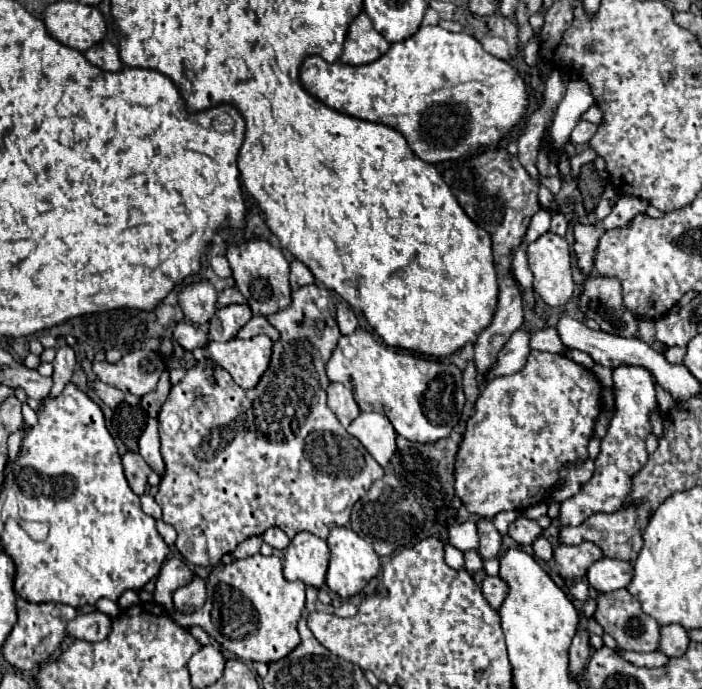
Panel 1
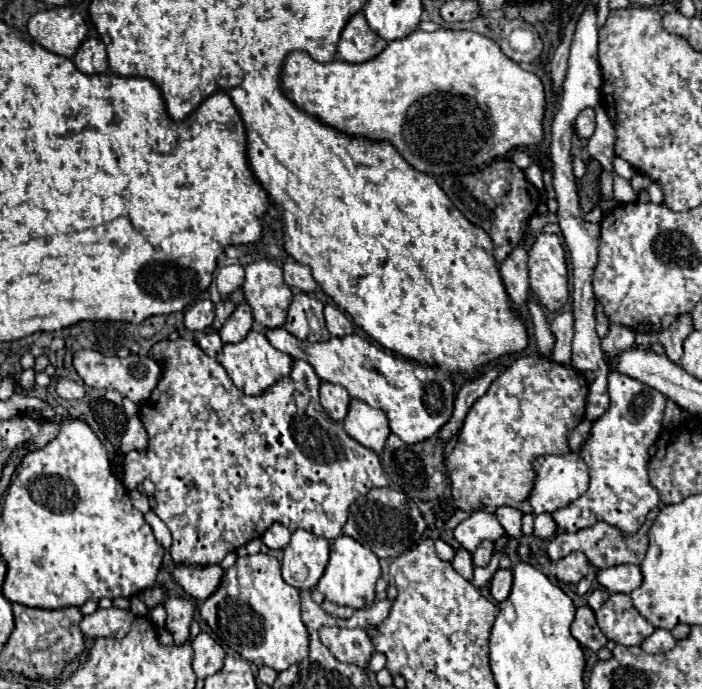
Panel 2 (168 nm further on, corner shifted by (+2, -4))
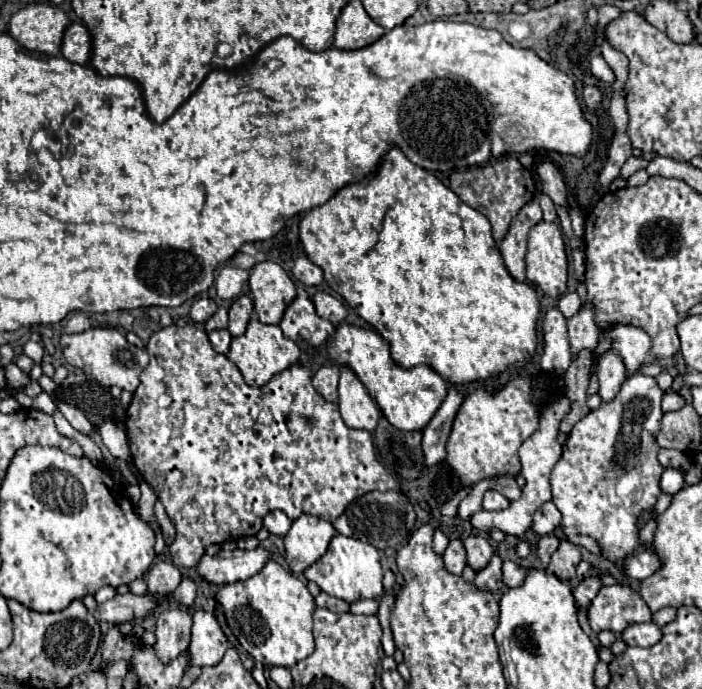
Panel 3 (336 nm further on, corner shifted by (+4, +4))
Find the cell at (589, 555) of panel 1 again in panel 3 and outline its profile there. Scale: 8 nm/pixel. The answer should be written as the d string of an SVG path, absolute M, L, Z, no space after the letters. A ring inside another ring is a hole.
M562 541L560 547L554 551L548 569L562 581L572 579L576 575L576 565L582 561L582 553L580 547L570 543L570 541Z

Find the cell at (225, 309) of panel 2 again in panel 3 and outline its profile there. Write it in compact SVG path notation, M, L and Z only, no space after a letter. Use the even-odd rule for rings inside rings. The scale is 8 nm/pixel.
M218 307L218 311L206 321L206 331L224 329L226 325L228 325L228 309L226 307Z

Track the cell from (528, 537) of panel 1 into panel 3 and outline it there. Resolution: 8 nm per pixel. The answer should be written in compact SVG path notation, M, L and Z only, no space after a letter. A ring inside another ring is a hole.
M490 489L490 491L484 493L484 505L482 505L484 509L488 509L488 511L502 511L508 505L510 505L510 501L502 493L498 493L494 489Z

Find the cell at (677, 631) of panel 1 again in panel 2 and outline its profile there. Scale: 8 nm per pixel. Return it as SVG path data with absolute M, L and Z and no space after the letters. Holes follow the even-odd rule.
M656 629L650 637L642 641L640 647L644 649L644 653L664 653L664 651L670 651L674 645L676 645L676 639L672 637L670 631Z

